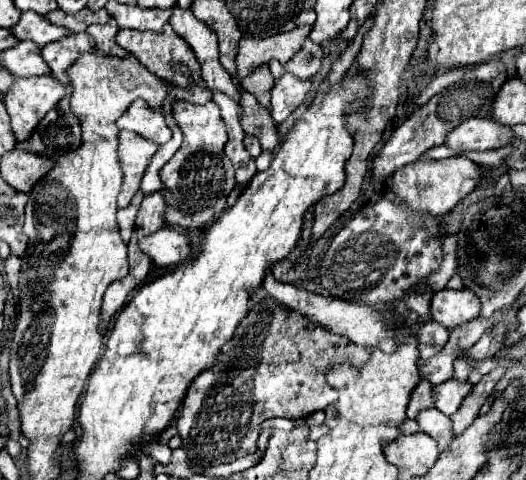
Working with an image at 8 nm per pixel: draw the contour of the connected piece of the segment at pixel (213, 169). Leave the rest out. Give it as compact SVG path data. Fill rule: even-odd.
M212 100L206 104L176 102L174 118L184 132L184 142L180 150L160 170L162 184L172 196L172 206L166 206L164 210L164 222L170 226L198 230L212 224L224 214L224 210L228 208L228 196L236 184L234 168L224 156L228 132L226 124L222 122L220 110Z

